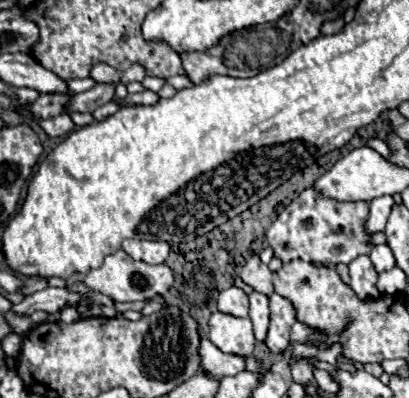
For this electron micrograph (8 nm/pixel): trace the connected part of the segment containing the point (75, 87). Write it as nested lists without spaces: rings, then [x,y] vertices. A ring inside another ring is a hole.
[[[86,77],[86,79],[70,79],[68,85],[72,85],[72,93],[80,93],[80,91],[88,91],[90,87],[94,87],[96,81],[92,77]]]

